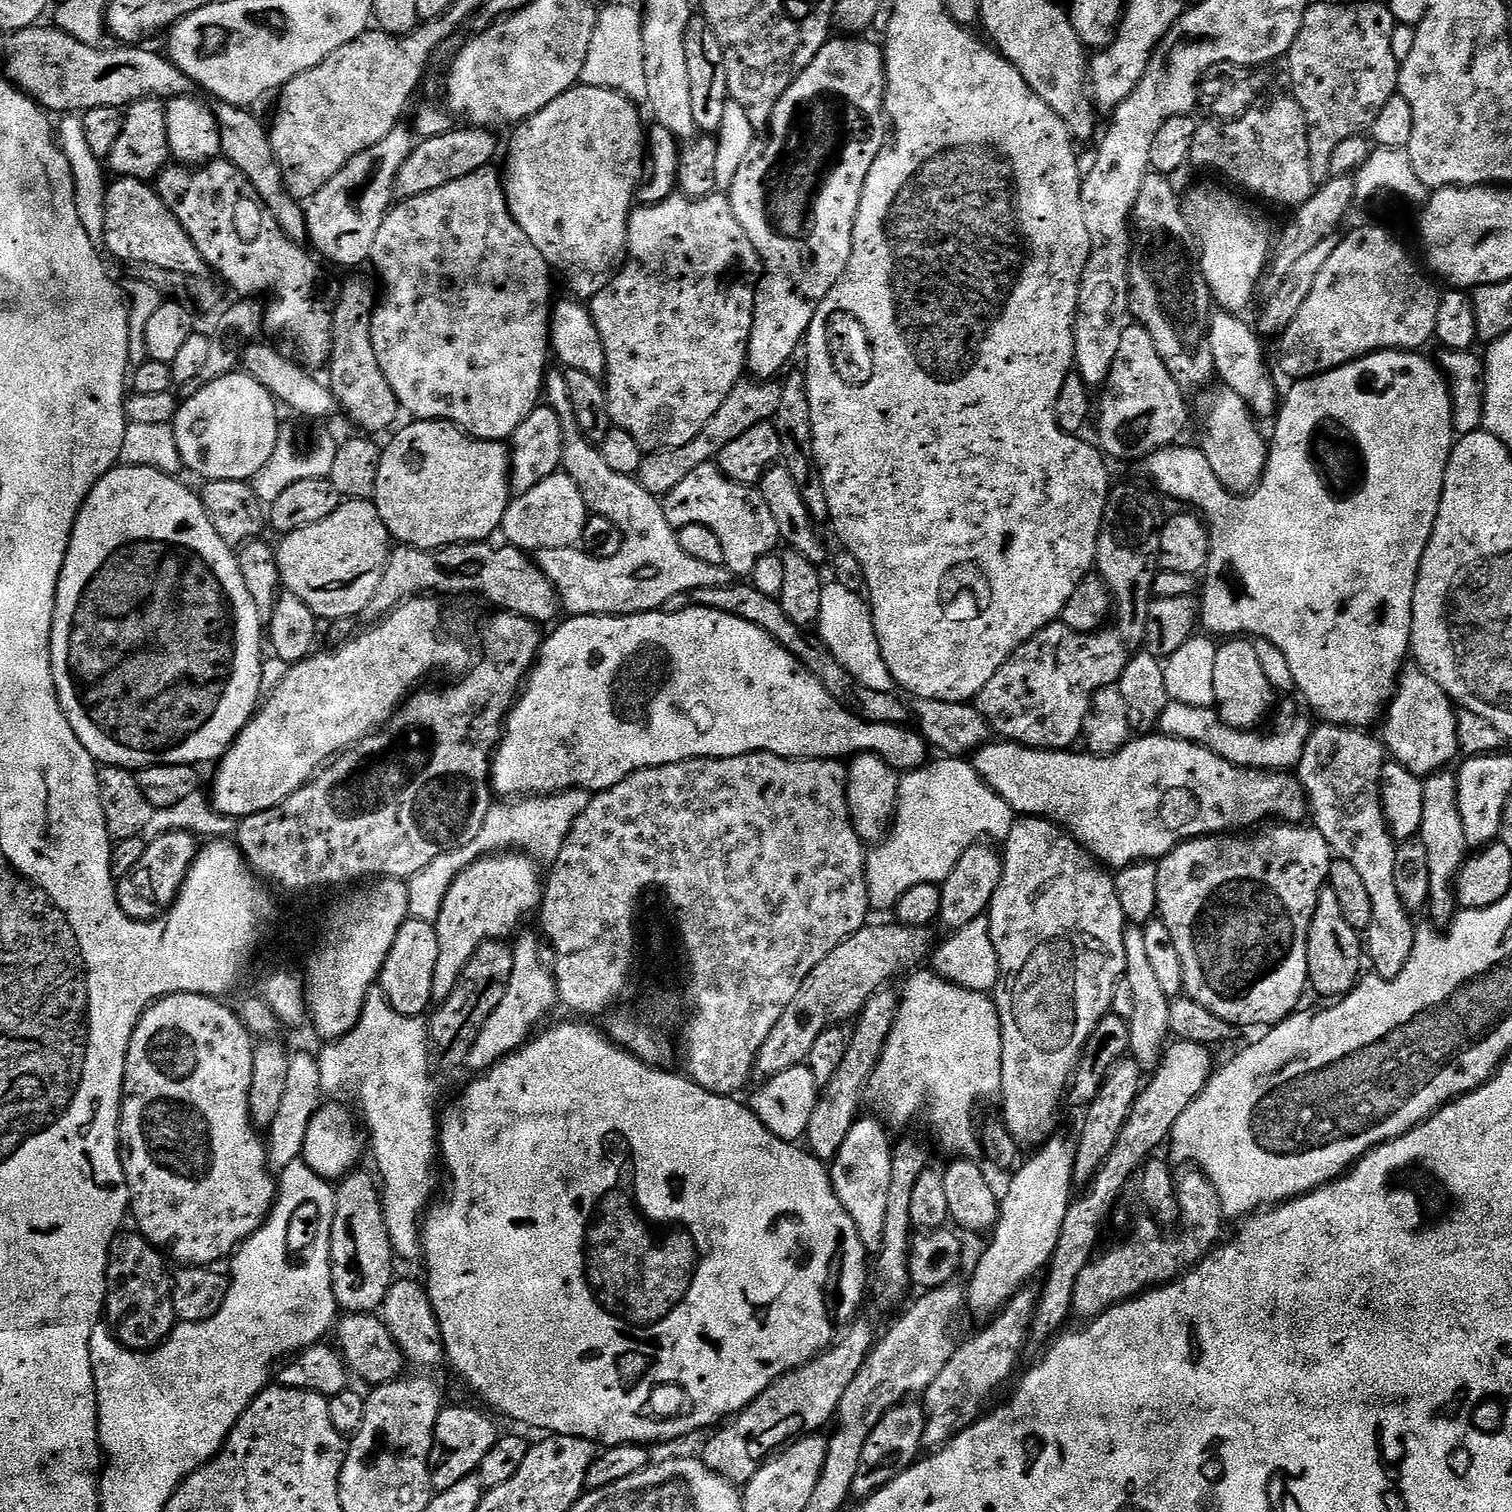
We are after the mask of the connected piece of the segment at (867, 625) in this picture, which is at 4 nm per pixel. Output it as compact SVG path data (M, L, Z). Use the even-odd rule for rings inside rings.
M825 583L820 590L820 628L819 643L827 648L841 666L860 684L879 692L889 687L888 668L878 646L878 638L872 621L872 610L869 601L859 591L847 588L844 583Z

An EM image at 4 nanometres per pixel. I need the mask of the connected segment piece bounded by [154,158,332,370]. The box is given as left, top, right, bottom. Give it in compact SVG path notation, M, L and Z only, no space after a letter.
M217 158L208 161L208 163L203 166L165 166L165 168L161 170L159 176L156 177L154 187L156 193L160 195L162 202L170 210L170 214L178 220L182 226L182 230L186 232L190 238L190 242L196 247L198 254L208 263L209 269L211 269L213 273L216 271L217 274L237 292L237 297L260 298L256 296L268 296L268 306L266 304L266 307L263 309L263 331L265 333L273 332L276 336L284 335L286 339L292 340L293 346L296 347L297 354L301 356L299 359L302 361L305 369L323 369L332 358L332 318L329 305L324 305L324 300L320 297L320 268L302 249L300 249L303 247L301 247L297 241L290 240L282 234L282 230L278 224L274 222L272 215L269 214L267 208L260 203L256 191L252 189L250 182L246 178L246 174L242 174L242 170L238 170L238 166L234 166L230 161L223 158Z

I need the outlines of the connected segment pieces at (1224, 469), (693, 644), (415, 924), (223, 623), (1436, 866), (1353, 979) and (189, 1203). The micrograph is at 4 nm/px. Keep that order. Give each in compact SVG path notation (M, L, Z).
M1232 393L1214 400L1200 432L1198 448L1207 461L1211 472L1228 492L1247 495L1255 488L1264 472L1267 460L1267 441L1258 432L1248 405Z
M703 606L695 607L684 608L681 612L657 610L633 616L568 616L561 619L549 631L553 632L543 637L540 655L536 657L536 663L528 673L527 681L512 711L508 713L508 719L502 725L500 742L492 754L490 765L491 791L500 798L555 796L558 792L572 789L595 794L618 786L618 782L622 782L630 773L641 772L643 768L657 768L683 760L725 760L731 756L745 756L747 752L769 752L775 756L784 756L787 760L840 760L861 752L872 752L900 774L924 767L929 759L929 749L919 731L898 724L871 724L859 720L838 706L838 702L826 694L824 687L802 667L800 661L791 656L770 633L734 614Z
M411 918L405 920L394 938L394 946L390 946L390 954L386 954L386 962L382 966L378 981L379 991L384 993L390 1006L398 1010L398 1014L423 1017L433 1007L434 965L437 962L436 925Z
M117 466L112 471L107 472L103 478L92 488L92 492L84 500L84 505L80 507L80 512L76 516L76 525L72 531L72 537L68 543L68 553L64 559L64 565L60 571L60 581L56 587L56 609L52 619L52 677L56 687L56 697L60 699L60 709L64 712L64 717L70 722L74 734L82 742L84 749L89 752L92 759L104 766L114 768L127 768L129 770L139 770L149 768L155 764L190 764L201 766L207 760L219 761L224 753L232 747L236 736L244 727L248 725L258 705L261 703L260 696L260 675L264 668L260 665L260 640L262 644L262 621L258 614L258 608L254 606L254 598L250 598L250 590L246 590L246 578L242 578L242 570L236 561L236 552L233 545L222 542L218 538L218 530L210 526L210 518L202 506L199 495L195 491L191 492L181 481L174 476L167 476L165 472L159 472L153 468L130 468L127 466Z
M1455 771L1434 772L1424 780L1422 826L1418 838L1422 846L1426 846L1426 862L1430 866L1430 894L1426 912L1432 915L1433 925L1447 926L1451 924L1453 916L1458 911L1454 883L1456 873L1460 871L1470 852L1466 833L1462 830L1462 814L1458 814L1458 782Z
M1325 886L1318 894L1308 930L1308 982L1311 991L1320 996L1332 996L1328 998L1339 998L1352 991L1362 976L1360 956L1362 960L1361 933L1342 918L1338 897L1332 888Z
M179 992L176 996L166 996L162 1000L156 1001L155 1004L151 1004L149 1008L142 1014L142 1018L138 1022L138 1026L134 1030L134 1034L130 1038L130 1046L128 1047L128 1053L126 1054L126 1066L124 1067L124 1098L122 1101L122 1107L120 1109L120 1161L122 1162L122 1170L124 1171L124 1177L128 1183L128 1190L131 1193L130 1196L130 1216L131 1219L136 1219L135 1227L138 1229L140 1235L145 1236L152 1247L159 1250L161 1253L173 1256L174 1259L180 1260L181 1265L184 1266L216 1266L219 1265L219 1260L227 1261L229 1257L235 1253L236 1249L240 1247L244 1241L249 1240L267 1220L268 1215L272 1212L272 1206L276 1203L276 1194L278 1191L278 1180L274 1175L272 1168L268 1164L268 1149L265 1141L260 1141L257 1125L252 1122L252 1111L250 1110L250 1086L252 1085L252 1075L254 1074L254 1054L252 1053L254 1047L254 1037L247 1028L244 1027L242 1021L240 1021L239 1015L235 1011L232 1012L224 1005L219 999L210 996L199 996L193 992Z

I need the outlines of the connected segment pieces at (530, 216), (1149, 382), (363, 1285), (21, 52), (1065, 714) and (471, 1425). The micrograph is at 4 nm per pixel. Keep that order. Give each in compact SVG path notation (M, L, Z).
M581 83L575 88L566 90L566 94L554 98L554 102L550 102L550 106L538 110L538 114L534 114L511 129L512 141L508 144L508 161L505 162L504 168L502 167L502 183L508 209L514 222L518 222L522 234L526 234L526 238L530 238L530 242L534 242L534 246L538 246L538 254L542 254L542 258L546 258L553 273L560 275L561 272L564 275L569 290L573 292L571 295L580 302L591 301L592 297L597 296L608 285L609 279L617 267L617 265L615 266L616 259L625 255L628 246L628 218L632 215L636 188L640 184L640 177L644 175L646 163L646 124L640 121L640 112L636 108L639 108L637 101L627 100L620 92Z
M1132 322L1122 330L1122 342L1118 345L1118 355L1114 358L1114 366L1110 366L1110 374L1103 385L1104 401L1099 401L1100 421L1096 424L1098 447L1109 461L1137 460L1143 461L1152 455L1177 443L1180 431L1188 420L1188 408L1184 405L1185 393L1180 384L1172 377L1170 370L1158 358L1158 350L1154 350L1154 341L1141 324Z
M353 1170L335 1185L336 1213L330 1234L330 1270L337 1305L345 1313L375 1313L383 1309L384 1299L394 1283L394 1253L386 1230L384 1202L378 1180L371 1171Z
M33 26L21 28L19 32L5 35L4 72L15 87L27 96L31 96L41 108L55 114L83 114L91 108L110 106L127 109L128 105L140 100L159 100L167 102L176 96L192 96L194 85L192 79L182 74L165 55L151 52L148 46L112 46L116 48L91 48L83 44L76 36L63 32L60 28L40 28Z
M1128 584L1120 592L1120 605L1115 605L1114 619L1110 626L1105 626L1099 632L1075 632L1065 628L1063 623L1049 624L1047 628L1038 630L1011 658L1003 664L982 686L977 694L974 706L978 714L987 722L989 729L996 732L997 737L1005 741L1022 744L1026 748L1037 750L1068 750L1075 740L1081 739L1084 730L1084 719L1088 716L1088 707L1092 699L1104 688L1111 688L1119 681L1122 670L1129 662L1128 639L1132 636L1132 623L1137 623L1136 588Z
M456 1404L453 1408L441 1407L436 1423L436 1443L438 1451L432 1464L432 1487L436 1492L445 1492L458 1486L463 1480L475 1477L482 1466L482 1458L490 1454L498 1439L496 1424L488 1416L483 1416L476 1408L463 1408Z

